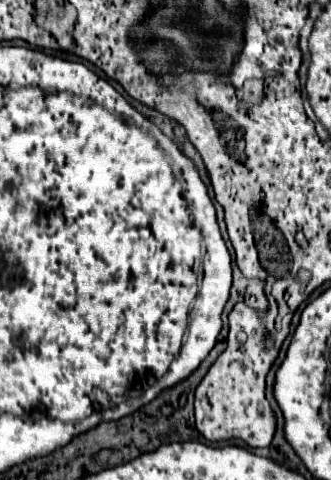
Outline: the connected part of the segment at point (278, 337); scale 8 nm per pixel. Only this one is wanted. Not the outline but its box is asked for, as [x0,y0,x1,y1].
[196,287,292,447]

